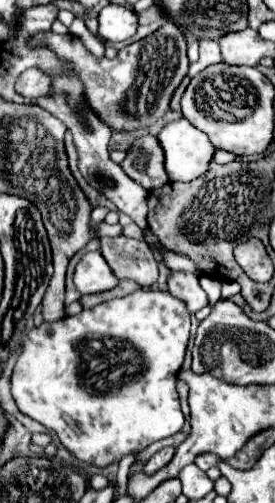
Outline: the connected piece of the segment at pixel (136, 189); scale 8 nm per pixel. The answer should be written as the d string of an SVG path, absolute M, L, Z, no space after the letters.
M54 79L52 99L38 99L36 105L46 109L48 113L52 113L56 119L60 119L72 133L76 153L78 153L78 169L80 169L82 177L88 181L88 185L94 187L104 197L108 197L122 213L130 215L140 229L146 229L148 227L148 221L146 221L148 191L144 191L144 187L132 183L132 179L128 179L128 175L124 175L122 167L108 157L108 139L110 139L112 131L108 131L108 127L104 127L104 123L100 123L100 119L96 119L96 115L92 115L92 111L88 111L88 107L84 107L84 99L80 99L80 83L76 83L76 79Z

